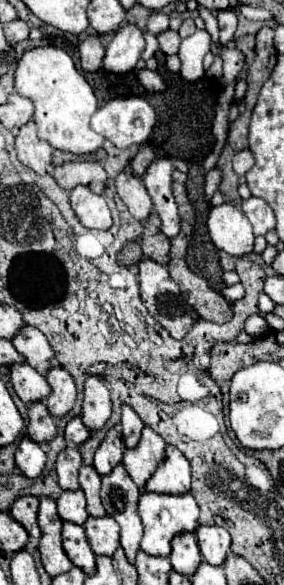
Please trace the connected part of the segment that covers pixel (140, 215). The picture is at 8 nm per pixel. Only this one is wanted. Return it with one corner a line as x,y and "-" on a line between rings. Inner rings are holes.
119,172
115,178
115,188
117,188
119,198
125,202
125,206
137,220
145,220
149,216
153,204
151,204
151,198
149,198
141,178

